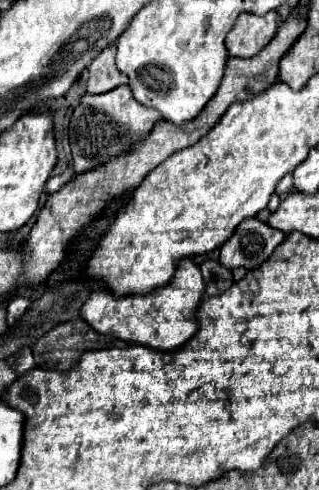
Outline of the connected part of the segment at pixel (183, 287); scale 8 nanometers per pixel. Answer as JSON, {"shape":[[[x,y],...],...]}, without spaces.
{"shape":[[[184,258],[180,260],[170,284],[150,292],[148,296],[122,296],[116,300],[116,296],[106,290],[92,292],[82,306],[82,318],[100,334],[108,334],[130,344],[142,344],[154,350],[170,352],[186,344],[186,340],[196,334],[198,320],[194,318],[194,314],[202,300],[204,286],[206,284],[202,280],[200,268],[190,258]]]}

